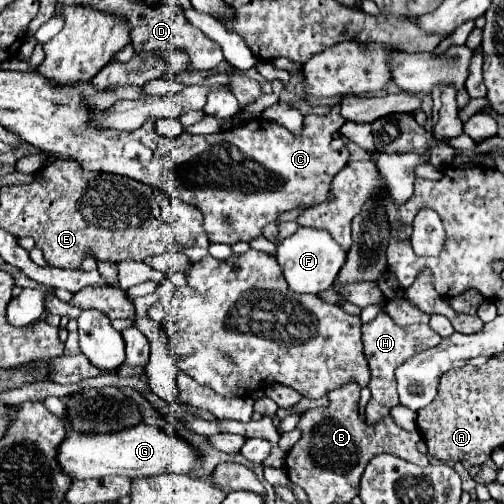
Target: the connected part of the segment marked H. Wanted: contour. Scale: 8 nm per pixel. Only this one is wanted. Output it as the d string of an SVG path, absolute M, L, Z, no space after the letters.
M378 314L372 322L364 324L362 326L362 352L364 352L364 358L368 362L368 368L370 368L370 392L372 392L372 398L366 406L366 418L370 424L374 424L376 420L382 420L384 416L390 414L390 408L398 404L398 392L396 392L396 378L394 378L394 370L404 362L408 360L410 356L422 352L422 350L428 350L428 348L434 348L436 344L440 344L440 334L434 332L430 326L426 324L412 324L412 326L398 326L388 314Z

